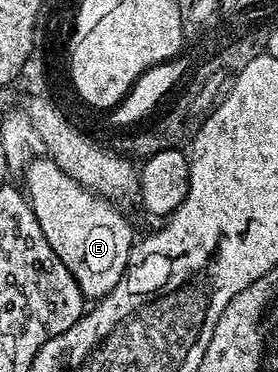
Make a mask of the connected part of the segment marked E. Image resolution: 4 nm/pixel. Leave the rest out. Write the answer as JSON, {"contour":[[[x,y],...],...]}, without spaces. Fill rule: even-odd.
{"contour":[[[36,157],[23,171],[22,178],[28,185],[26,197],[32,204],[38,228],[42,228],[58,260],[70,268],[70,276],[74,276],[85,299],[105,298],[128,268],[128,257],[134,245],[131,224],[112,207],[115,205],[109,199],[78,184],[78,180],[62,172],[50,157]]]}

